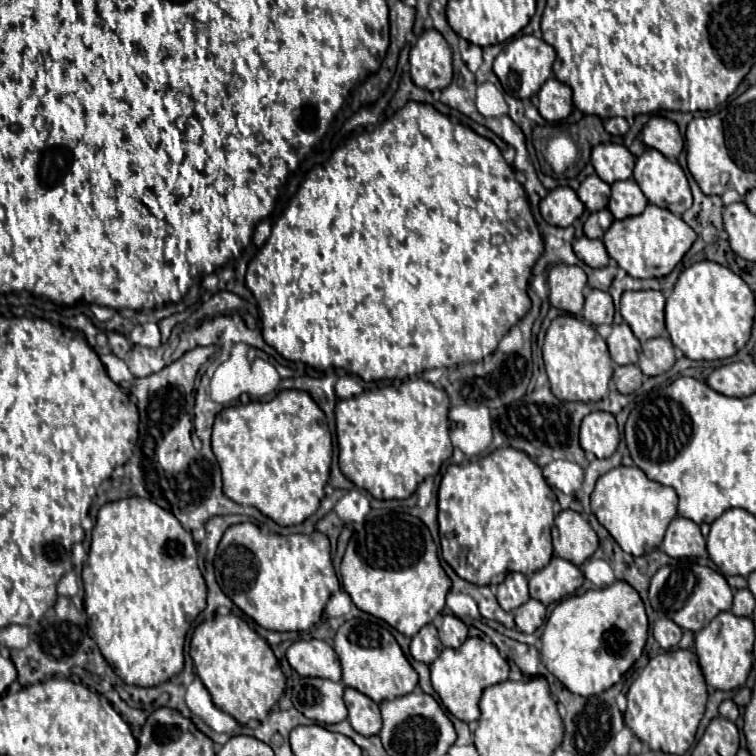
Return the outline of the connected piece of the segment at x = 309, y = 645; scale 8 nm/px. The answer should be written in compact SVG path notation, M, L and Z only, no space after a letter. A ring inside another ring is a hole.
M299 639L287 649L289 665L303 677L341 681L341 663L331 645L319 639Z

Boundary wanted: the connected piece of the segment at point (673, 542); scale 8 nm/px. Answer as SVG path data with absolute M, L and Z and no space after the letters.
M675 517L665 533L663 551L669 557L703 557L707 559L705 539L699 531L699 525L691 523L689 519Z

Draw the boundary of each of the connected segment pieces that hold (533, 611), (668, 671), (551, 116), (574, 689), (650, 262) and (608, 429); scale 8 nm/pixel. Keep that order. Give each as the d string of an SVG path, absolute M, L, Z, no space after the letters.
M529 599L521 607L517 607L513 611L513 615L515 615L517 627L523 633L535 633L543 625L543 621L545 621L545 605L535 601L535 599Z
M671 649L653 657L627 691L627 727L651 749L683 755L695 741L699 721L705 713L707 685L691 649Z
M549 77L537 93L537 109L547 121L561 121L573 111L571 89L555 77Z
M615 581L611 587L589 589L555 605L541 635L541 661L571 693L599 695L619 683L641 657L647 629L647 613L639 593L627 581Z
M647 203L641 215L619 219L619 221L615 219L603 235L603 243L607 247L609 257L615 259L621 269L625 269L631 277L637 277L637 279L669 275L673 267L689 251L695 239L697 239L697 233L681 217L651 203Z
M605 411L589 413L581 423L579 441L585 453L595 455L597 459L611 457L619 445L619 429L615 417Z

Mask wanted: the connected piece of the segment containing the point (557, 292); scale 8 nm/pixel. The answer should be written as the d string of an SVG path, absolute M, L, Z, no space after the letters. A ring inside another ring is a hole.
M563 263L555 265L549 271L549 285L551 285L549 301L553 307L567 311L571 315L581 313L587 287L587 275L581 267Z

